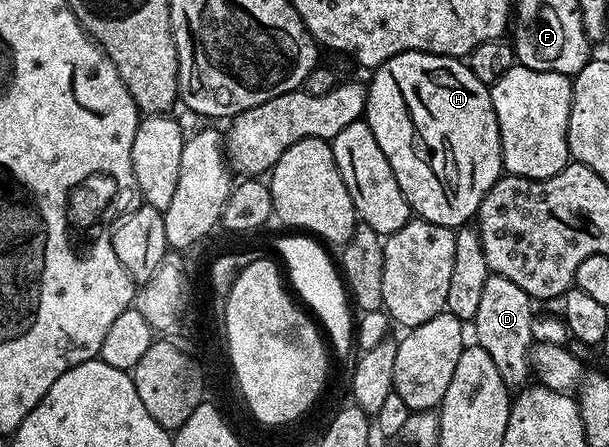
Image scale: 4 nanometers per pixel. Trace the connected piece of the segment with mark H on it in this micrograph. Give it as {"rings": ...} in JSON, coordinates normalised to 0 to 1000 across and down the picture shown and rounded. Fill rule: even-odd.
{"rings":[[[649,119],[612,163],[611,183],[601,190],[601,268],[678,479],[691,494],[741,515],[767,506],[805,418],[824,394],[821,295],[803,192],[787,181],[760,134],[719,119]]]}

